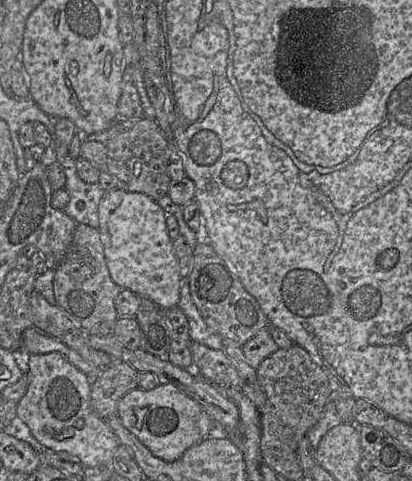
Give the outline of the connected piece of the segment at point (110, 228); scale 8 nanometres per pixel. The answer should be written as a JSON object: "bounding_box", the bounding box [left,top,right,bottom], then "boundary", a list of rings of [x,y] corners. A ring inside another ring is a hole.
{"bounding_box":[98,189,181,310],"boundary":[[[114,189],[106,191],[101,198],[98,217],[98,230],[113,282],[122,290],[146,296],[163,310],[177,306],[181,285],[180,269],[162,207],[146,194]]]}

